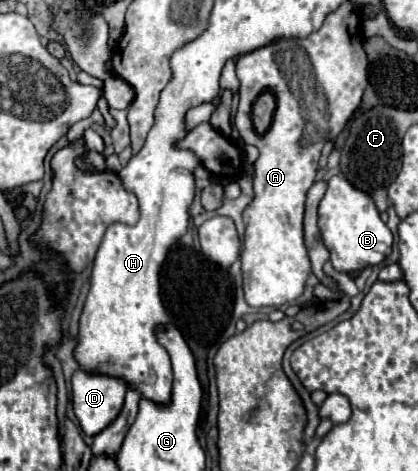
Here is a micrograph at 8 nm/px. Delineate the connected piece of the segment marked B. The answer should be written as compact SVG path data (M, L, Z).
M336 175L328 181L326 195L318 207L318 227L336 271L362 271L364 267L382 263L392 251L392 233L380 219L372 197L366 191L356 189L342 175Z

